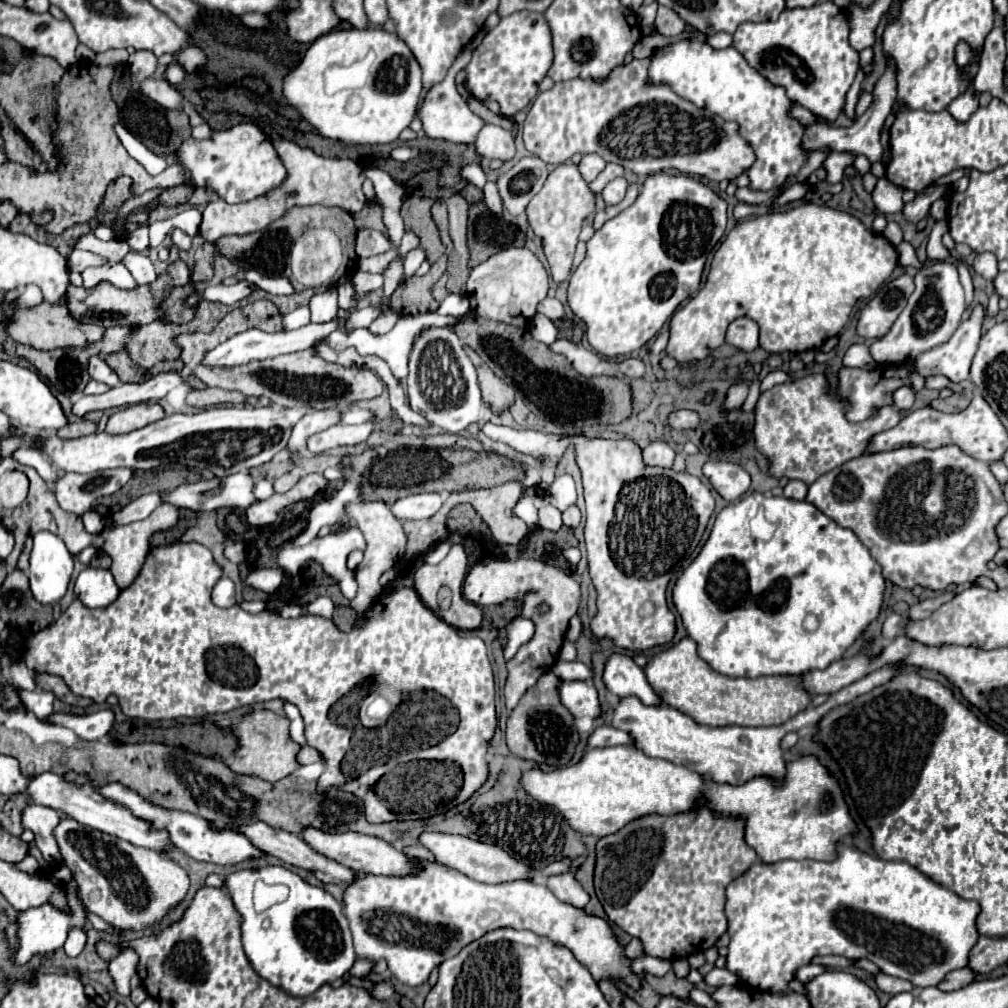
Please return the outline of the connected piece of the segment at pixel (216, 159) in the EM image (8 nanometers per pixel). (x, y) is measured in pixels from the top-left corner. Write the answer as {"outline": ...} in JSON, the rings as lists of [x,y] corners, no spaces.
{"outline":[[[240,124],[224,132],[214,132],[210,140],[186,140],[180,148],[180,164],[190,170],[190,186],[212,190],[230,204],[252,200],[286,178],[286,170],[274,146],[254,124]]]}

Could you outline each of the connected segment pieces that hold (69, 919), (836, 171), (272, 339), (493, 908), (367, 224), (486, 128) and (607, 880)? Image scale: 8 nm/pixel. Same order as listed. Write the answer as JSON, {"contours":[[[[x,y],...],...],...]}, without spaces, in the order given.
{"contours":[[[[76,884],[72,886],[64,886],[66,892],[68,892],[68,900],[70,900],[70,908],[72,908],[72,914],[66,914],[66,912],[58,912],[56,908],[50,908],[48,904],[44,904],[42,908],[30,908],[30,912],[20,912],[18,914],[18,936],[20,936],[20,950],[16,952],[16,958],[14,962],[18,966],[26,964],[32,956],[46,954],[56,950],[56,948],[62,948],[64,940],[66,940],[66,934],[68,934],[68,928],[72,926],[84,926],[86,924],[86,914],[84,914],[84,906],[78,902],[78,898],[74,896],[74,890],[76,890]]],[[[832,152],[824,162],[824,168],[827,172],[826,181],[830,184],[841,182],[844,177],[844,168],[848,164],[852,164],[854,158],[856,156],[850,152]]],[[[338,308],[338,314],[328,320],[328,322],[310,322],[308,326],[302,326],[298,330],[284,330],[284,332],[274,332],[274,334],[268,334],[268,332],[262,332],[262,330],[246,330],[246,332],[240,332],[236,336],[232,336],[230,340],[222,342],[218,348],[214,348],[210,354],[206,354],[206,364],[210,366],[226,366],[226,368],[232,368],[232,366],[238,366],[238,364],[246,364],[250,360],[262,360],[262,358],[272,358],[272,356],[278,356],[278,354],[288,354],[288,352],[300,352],[300,350],[308,350],[312,348],[316,342],[320,340],[326,340],[336,328],[340,328],[350,316],[350,310],[344,310],[344,308]]],[[[418,860],[418,864],[422,866],[422,870],[414,876],[404,878],[360,876],[360,880],[356,880],[352,886],[344,890],[344,914],[350,922],[358,958],[370,958],[370,960],[386,958],[390,974],[396,976],[400,982],[408,986],[420,986],[422,982],[428,980],[436,964],[456,956],[472,940],[496,928],[514,928],[514,930],[532,930],[534,934],[548,936],[556,946],[566,946],[576,956],[576,960],[584,968],[588,968],[588,972],[596,982],[610,980],[610,982],[622,982],[634,990],[642,988],[646,974],[632,970],[632,958],[624,956],[624,946],[614,936],[612,926],[600,916],[586,912],[584,908],[576,908],[572,904],[558,900],[546,886],[526,880],[514,880],[510,884],[482,884],[442,864],[428,864],[424,860]]],[[[368,202],[366,208],[362,208],[362,212],[358,212],[358,214],[354,216],[356,228],[378,228],[380,232],[384,232],[384,234],[388,236],[386,226],[384,226],[384,222],[382,222],[382,216],[376,216],[376,214],[382,214],[380,204]]],[[[484,124],[476,136],[476,150],[486,160],[510,160],[514,156],[514,138],[508,130],[494,124]]],[[[698,808],[678,816],[644,816],[626,824],[616,834],[604,836],[596,844],[596,894],[616,926],[644,944],[644,952],[656,958],[686,958],[708,950],[726,932],[728,920],[724,916],[726,886],[750,870],[758,860],[756,852],[746,846],[742,836],[742,820],[726,820]]]]}

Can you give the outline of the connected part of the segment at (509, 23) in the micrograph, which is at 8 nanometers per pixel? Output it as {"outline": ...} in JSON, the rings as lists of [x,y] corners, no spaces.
{"outline":[[[514,12],[504,16],[496,28],[488,30],[466,66],[466,88],[482,102],[496,102],[500,114],[512,118],[538,94],[538,84],[546,76],[552,60],[550,28],[540,12]]]}

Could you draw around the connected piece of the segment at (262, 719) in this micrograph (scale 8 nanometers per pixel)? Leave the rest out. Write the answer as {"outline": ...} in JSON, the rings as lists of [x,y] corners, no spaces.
{"outline":[[[258,710],[258,712],[244,714],[242,722],[230,726],[232,734],[238,738],[238,748],[234,752],[230,770],[236,774],[254,776],[254,778],[268,780],[268,782],[278,782],[286,778],[288,774],[292,774],[298,768],[296,754],[300,746],[290,740],[288,724],[290,720],[286,716],[278,716],[270,710]]]}

